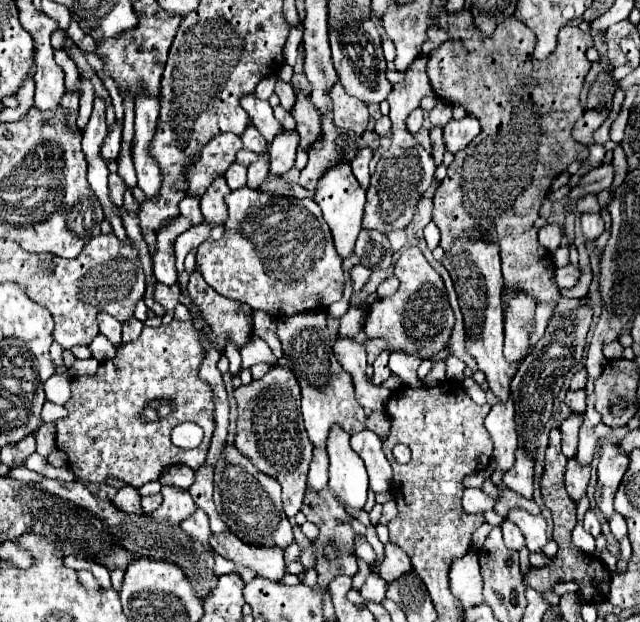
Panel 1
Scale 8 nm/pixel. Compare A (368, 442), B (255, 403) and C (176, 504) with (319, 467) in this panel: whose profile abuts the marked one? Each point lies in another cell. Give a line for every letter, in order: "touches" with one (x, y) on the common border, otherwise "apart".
A: apart
B: touches (308, 467)
C: apart

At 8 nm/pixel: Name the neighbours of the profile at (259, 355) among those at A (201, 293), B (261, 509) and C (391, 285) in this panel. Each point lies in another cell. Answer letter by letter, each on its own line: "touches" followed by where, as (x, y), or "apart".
A: touches (245, 342)
B: apart
C: apart

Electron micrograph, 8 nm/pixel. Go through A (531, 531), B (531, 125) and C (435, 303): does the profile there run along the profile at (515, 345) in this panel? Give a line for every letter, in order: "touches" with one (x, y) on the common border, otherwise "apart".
A: apart
B: touches (515, 294)
C: apart

